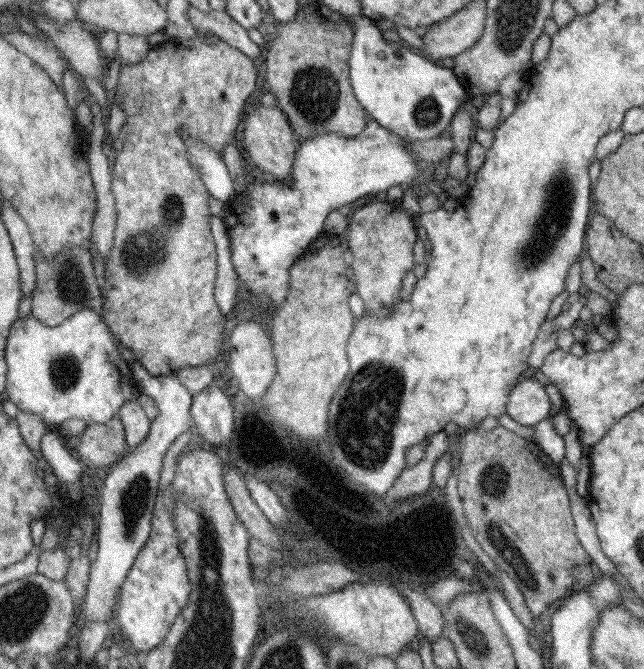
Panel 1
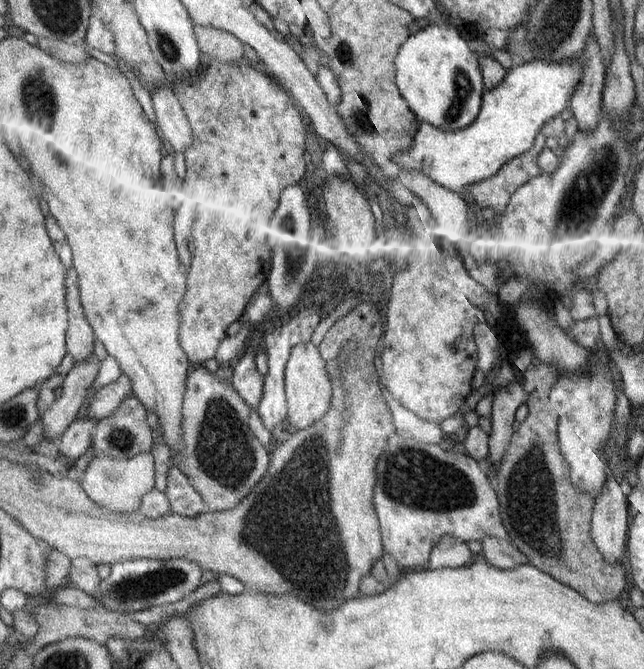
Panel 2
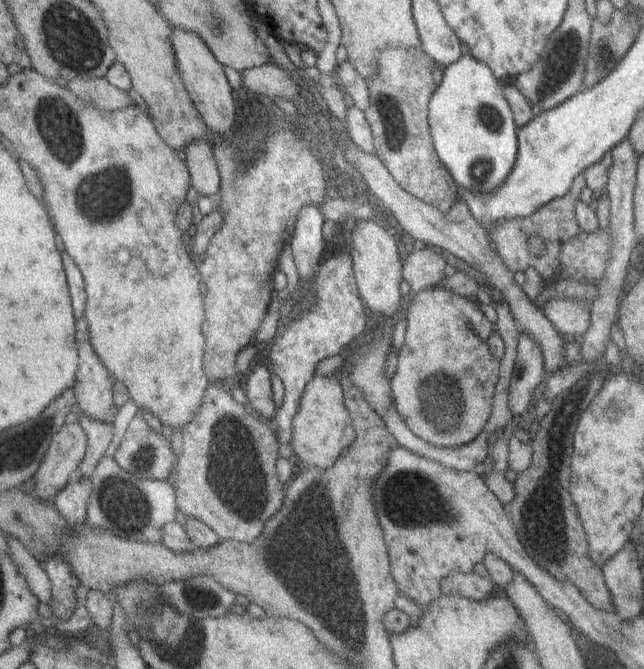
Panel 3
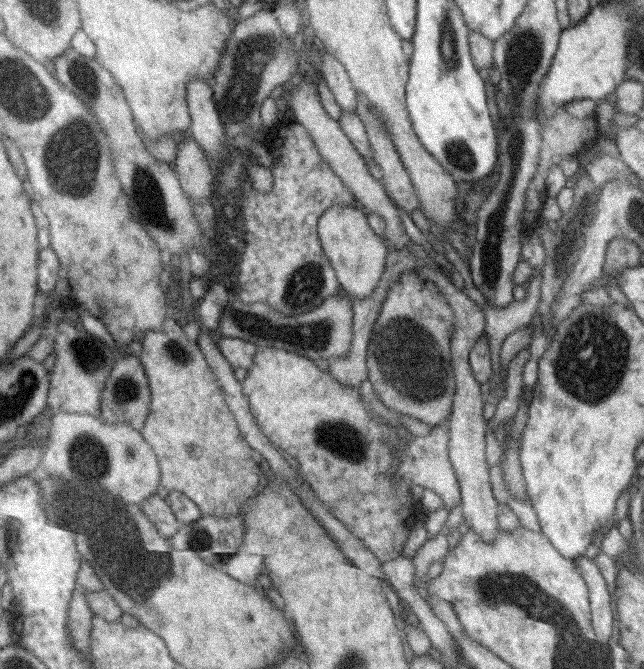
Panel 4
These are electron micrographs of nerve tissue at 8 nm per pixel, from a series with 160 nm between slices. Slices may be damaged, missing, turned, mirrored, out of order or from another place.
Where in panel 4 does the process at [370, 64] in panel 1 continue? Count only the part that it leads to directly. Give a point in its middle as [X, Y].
[447, 96]

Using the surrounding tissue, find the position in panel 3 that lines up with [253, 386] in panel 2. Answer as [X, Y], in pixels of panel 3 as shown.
[264, 415]

